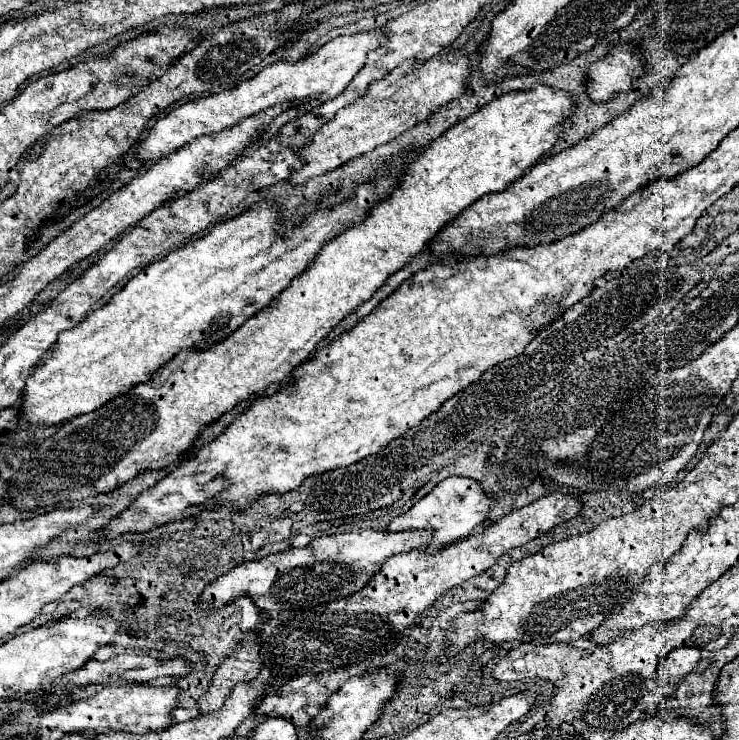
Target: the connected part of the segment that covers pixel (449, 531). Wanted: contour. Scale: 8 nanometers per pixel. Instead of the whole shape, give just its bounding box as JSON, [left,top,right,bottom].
[389,477,491,553]

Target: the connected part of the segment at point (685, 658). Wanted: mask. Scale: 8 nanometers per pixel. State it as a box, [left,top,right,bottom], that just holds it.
[657,647,699,695]

